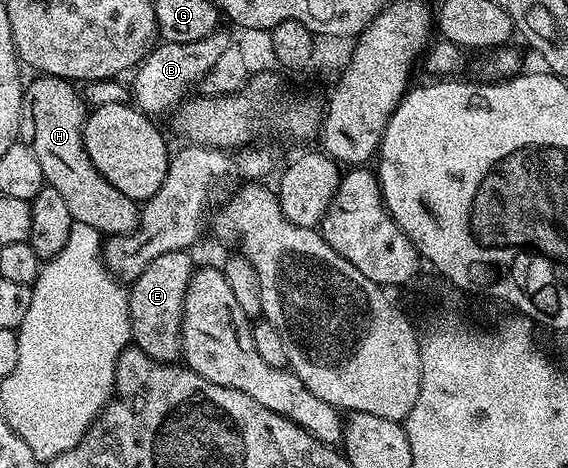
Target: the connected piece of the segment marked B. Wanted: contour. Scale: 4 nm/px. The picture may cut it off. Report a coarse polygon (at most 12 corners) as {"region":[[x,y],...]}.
{"region":[[218,29],[199,41],[158,42],[132,76],[150,117],[176,112],[223,57]]}

